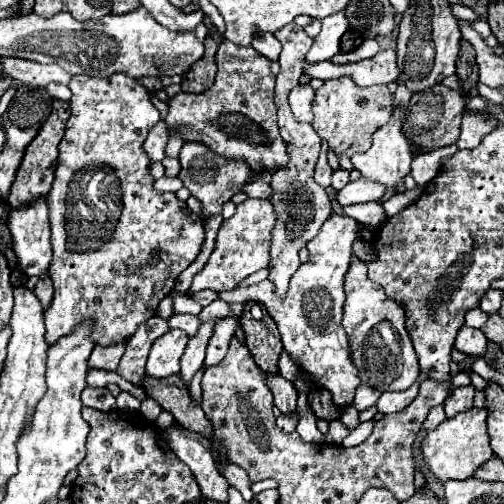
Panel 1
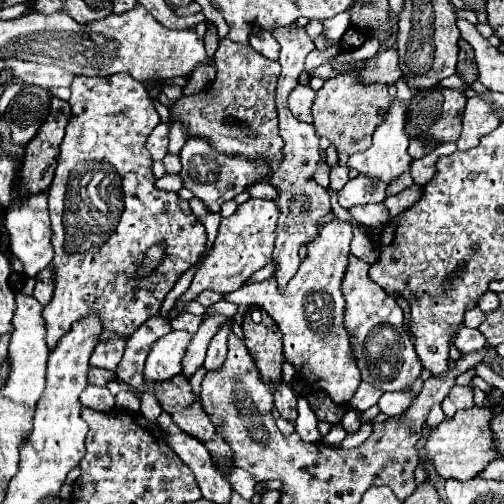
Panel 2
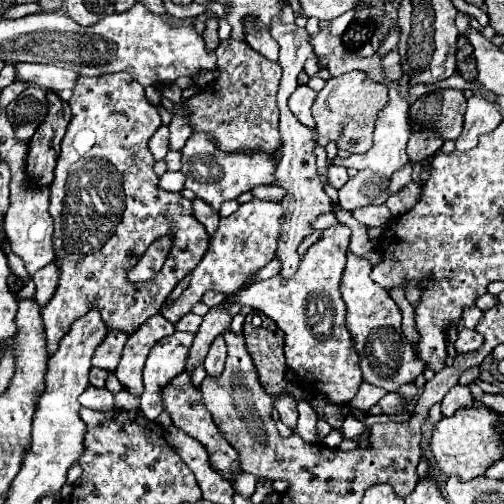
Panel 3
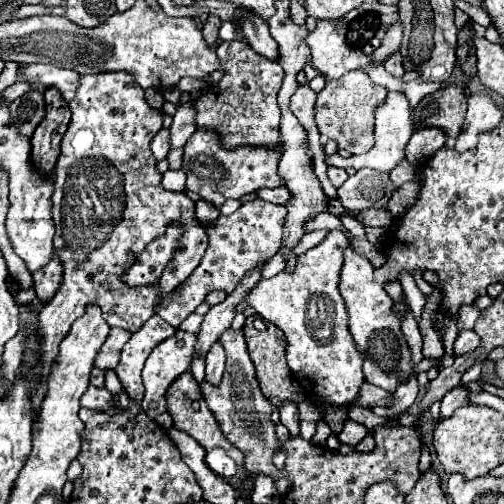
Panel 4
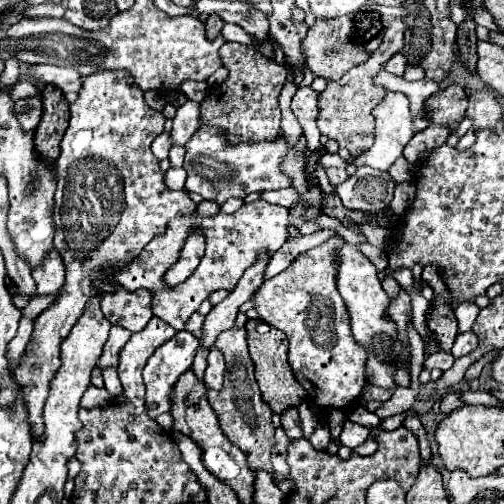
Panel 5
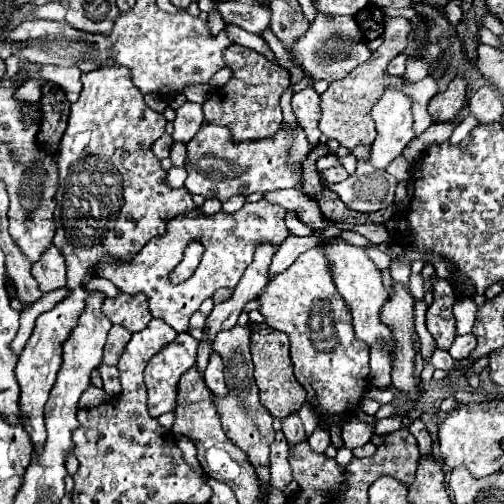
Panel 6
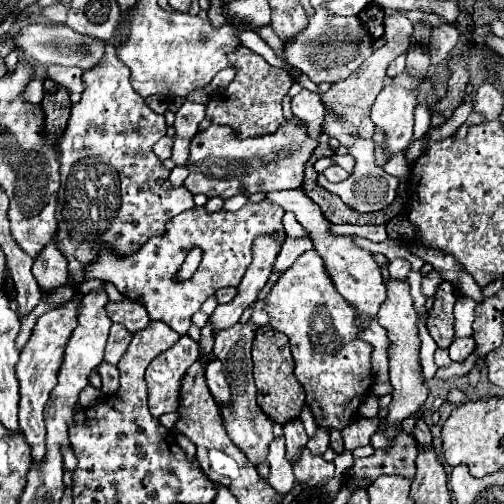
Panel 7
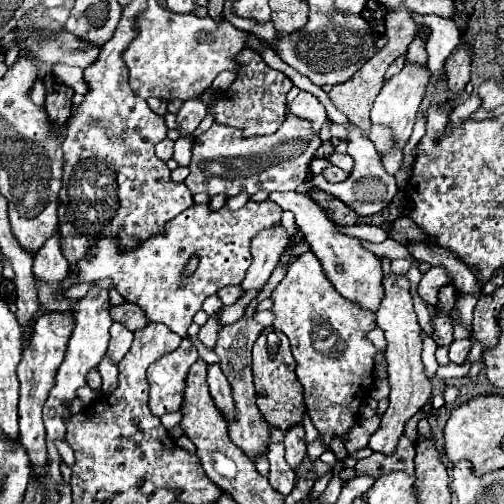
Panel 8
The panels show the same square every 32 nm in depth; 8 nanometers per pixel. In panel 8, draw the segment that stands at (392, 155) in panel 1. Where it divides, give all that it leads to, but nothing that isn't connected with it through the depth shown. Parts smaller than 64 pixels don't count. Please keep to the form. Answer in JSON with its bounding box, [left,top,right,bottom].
[370,64,430,150]

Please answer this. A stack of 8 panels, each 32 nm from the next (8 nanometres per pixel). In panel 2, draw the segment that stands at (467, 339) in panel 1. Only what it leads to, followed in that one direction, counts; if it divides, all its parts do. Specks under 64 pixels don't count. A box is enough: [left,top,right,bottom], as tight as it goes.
[454,326,486,354]

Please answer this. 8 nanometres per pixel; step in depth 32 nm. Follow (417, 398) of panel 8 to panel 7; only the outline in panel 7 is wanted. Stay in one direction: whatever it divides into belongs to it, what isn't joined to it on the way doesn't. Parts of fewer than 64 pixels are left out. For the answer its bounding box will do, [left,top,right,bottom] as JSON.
[370,280,428,448]

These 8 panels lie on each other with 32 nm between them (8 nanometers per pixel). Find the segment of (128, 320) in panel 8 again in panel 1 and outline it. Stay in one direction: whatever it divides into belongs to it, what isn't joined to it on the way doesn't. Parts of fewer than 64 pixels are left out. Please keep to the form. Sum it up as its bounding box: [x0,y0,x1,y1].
[44,74,204,346]

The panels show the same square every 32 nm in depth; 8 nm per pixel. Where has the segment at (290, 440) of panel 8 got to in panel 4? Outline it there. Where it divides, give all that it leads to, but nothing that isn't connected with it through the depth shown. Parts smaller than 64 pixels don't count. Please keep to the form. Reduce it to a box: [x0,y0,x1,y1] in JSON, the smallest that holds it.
[280,402,298,434]

